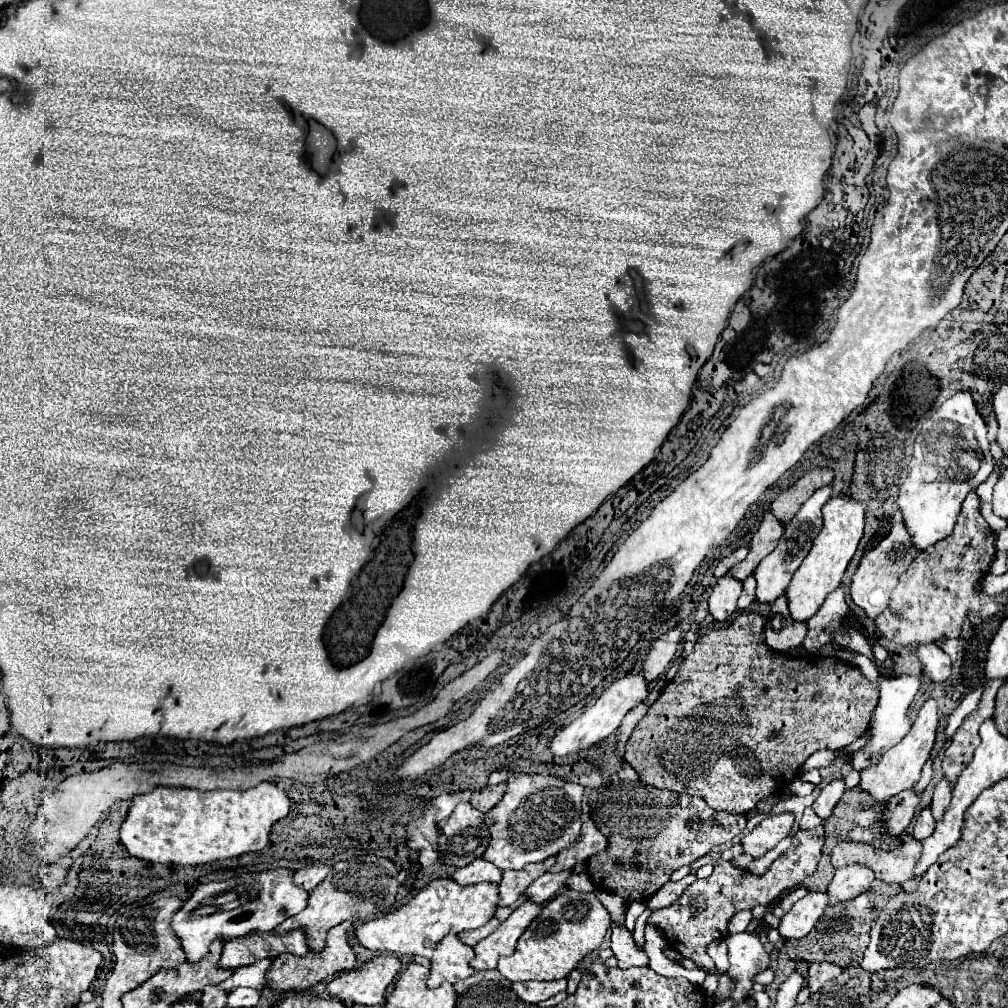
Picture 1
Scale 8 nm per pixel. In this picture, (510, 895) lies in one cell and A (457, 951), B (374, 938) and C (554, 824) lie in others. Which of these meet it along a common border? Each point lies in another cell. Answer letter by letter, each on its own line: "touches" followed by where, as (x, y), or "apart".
A: apart
B: touches (497, 896)
C: touches (529, 863)

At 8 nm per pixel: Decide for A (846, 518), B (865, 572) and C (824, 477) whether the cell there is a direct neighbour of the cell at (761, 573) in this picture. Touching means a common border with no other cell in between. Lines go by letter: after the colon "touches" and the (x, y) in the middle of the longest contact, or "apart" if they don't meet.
A: touches (810, 547)
B: apart
C: touches (804, 502)

